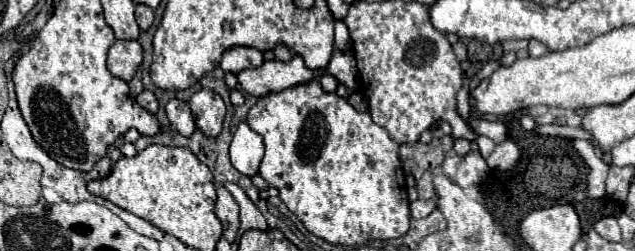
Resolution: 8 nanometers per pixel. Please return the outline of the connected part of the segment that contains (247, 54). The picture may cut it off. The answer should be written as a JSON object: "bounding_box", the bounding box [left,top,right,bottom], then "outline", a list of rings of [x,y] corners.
{"bounding_box":[221,47,263,75],"outline":[[[231,47],[229,51],[225,51],[221,59],[221,69],[231,71],[235,75],[243,69],[259,67],[259,65],[263,65],[263,53],[251,47]]]}

